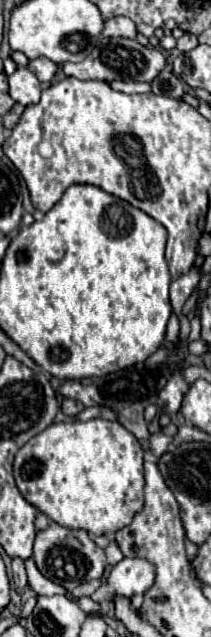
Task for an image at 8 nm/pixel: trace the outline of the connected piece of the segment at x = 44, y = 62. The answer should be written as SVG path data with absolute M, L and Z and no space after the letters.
M38 57L38 59L34 59L34 61L28 63L28 69L38 77L38 81L46 83L46 81L52 81L52 77L58 71L58 65L54 61L46 59L46 57Z

